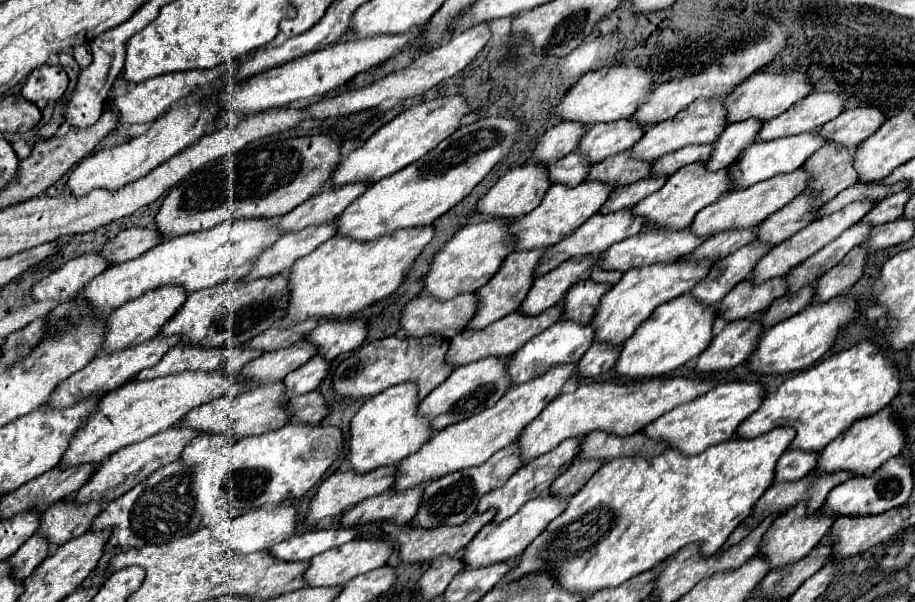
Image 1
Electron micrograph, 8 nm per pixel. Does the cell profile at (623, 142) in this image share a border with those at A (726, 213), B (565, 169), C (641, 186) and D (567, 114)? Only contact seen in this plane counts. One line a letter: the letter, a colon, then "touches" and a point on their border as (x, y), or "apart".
A: apart
B: touches (584, 157)
C: apart
D: touches (608, 122)

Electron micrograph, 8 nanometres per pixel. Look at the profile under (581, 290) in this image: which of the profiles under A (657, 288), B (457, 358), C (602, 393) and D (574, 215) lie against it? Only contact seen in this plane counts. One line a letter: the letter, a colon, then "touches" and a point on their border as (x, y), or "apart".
A: touches (598, 303)
B: touches (560, 312)
C: apart
D: apart

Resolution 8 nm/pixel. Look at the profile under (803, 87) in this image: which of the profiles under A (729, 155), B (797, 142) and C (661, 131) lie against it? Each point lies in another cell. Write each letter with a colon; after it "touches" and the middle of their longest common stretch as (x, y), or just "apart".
A: touches (745, 119)
B: apart
C: touches (725, 109)

